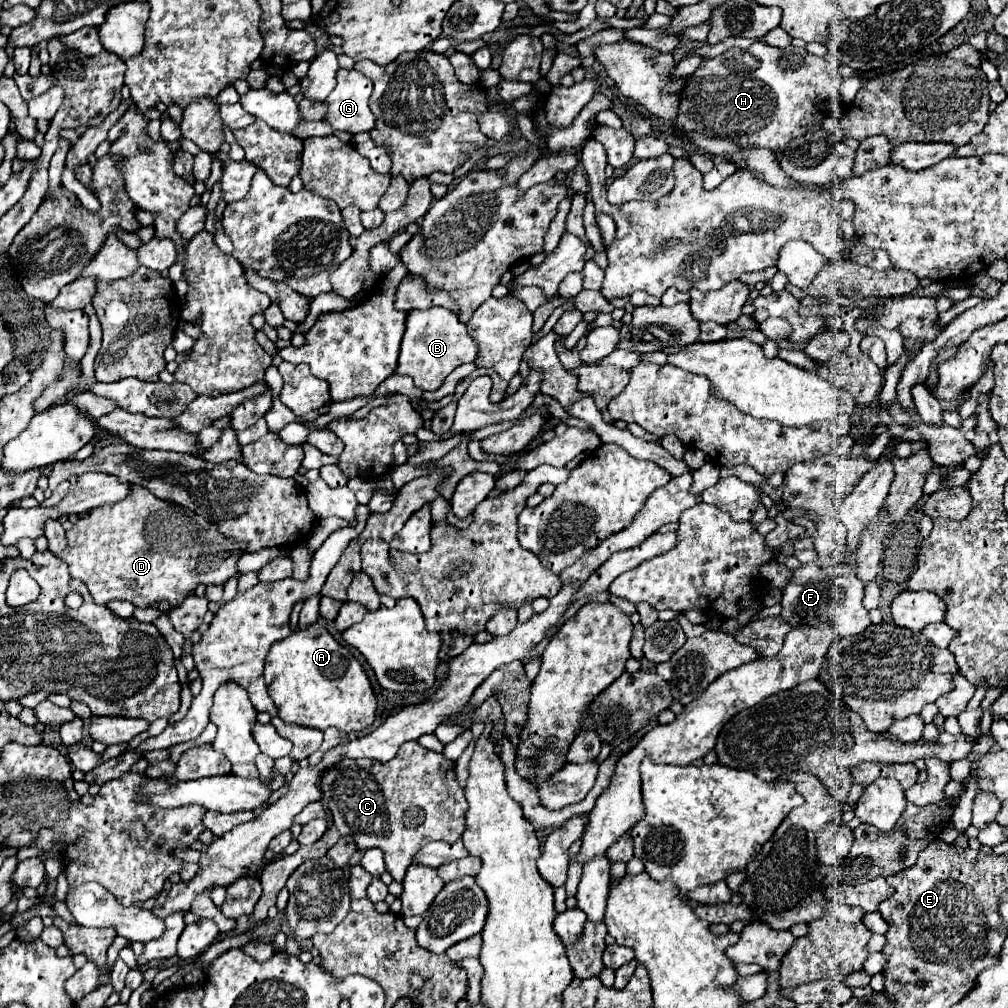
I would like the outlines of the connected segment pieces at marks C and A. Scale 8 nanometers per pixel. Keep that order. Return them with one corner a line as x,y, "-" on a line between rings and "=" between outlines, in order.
405,742
397,756
387,764
379,764
375,760
341,760
335,768
327,770
321,780
323,790
323,806
331,810
333,822
339,828
341,836
351,836
357,842
359,850
365,848
381,848
385,852
387,872
393,880
403,882
407,868
415,862
415,854
421,846
433,840
455,842
461,838
465,830
465,812
467,800
463,788
455,776
455,764
447,760
443,754
425,750
419,742
=
321,622
309,626
307,630
295,630
291,636
287,636
285,640
271,646
271,650
267,654
267,662
265,662
265,682
267,682
269,696
273,698
277,710
279,710
277,716
283,722
317,728
317,730
327,730
329,726
333,726
345,734
365,732
375,722
377,700
375,700
367,674
363,672
357,658
345,646
341,646
325,630
325,626

